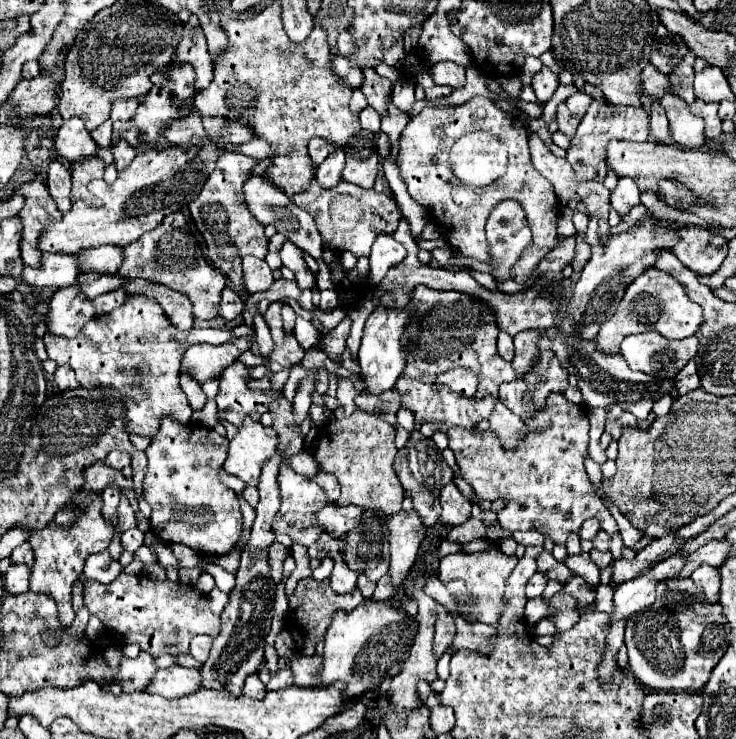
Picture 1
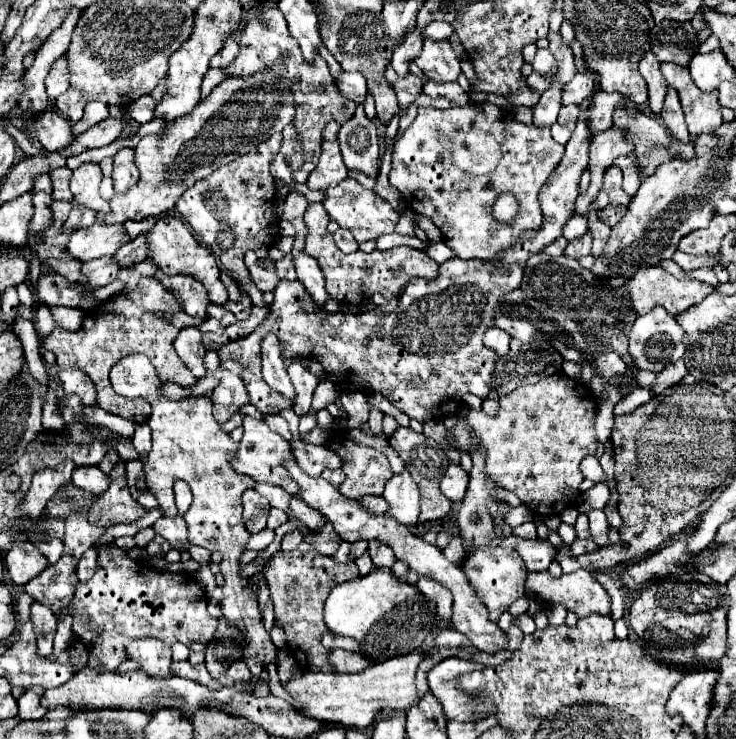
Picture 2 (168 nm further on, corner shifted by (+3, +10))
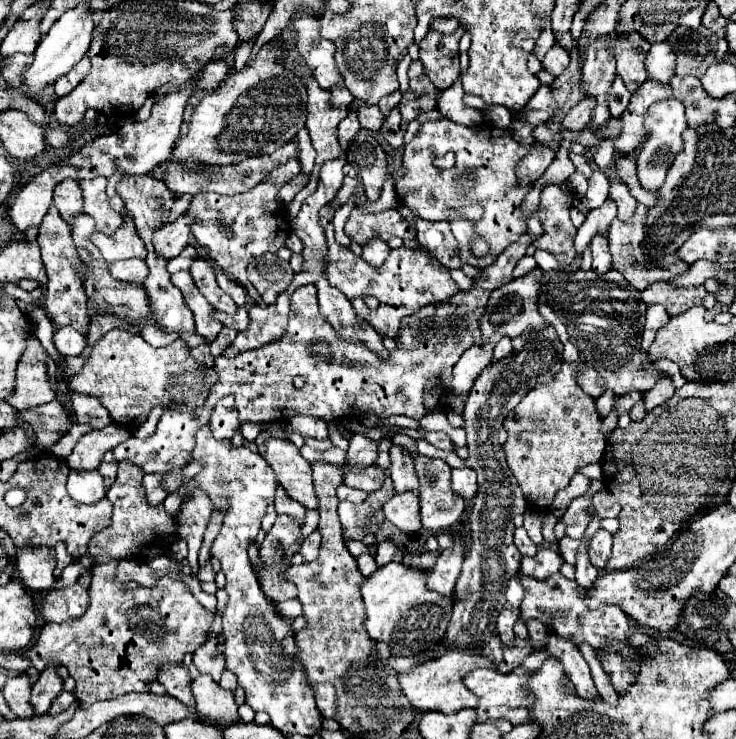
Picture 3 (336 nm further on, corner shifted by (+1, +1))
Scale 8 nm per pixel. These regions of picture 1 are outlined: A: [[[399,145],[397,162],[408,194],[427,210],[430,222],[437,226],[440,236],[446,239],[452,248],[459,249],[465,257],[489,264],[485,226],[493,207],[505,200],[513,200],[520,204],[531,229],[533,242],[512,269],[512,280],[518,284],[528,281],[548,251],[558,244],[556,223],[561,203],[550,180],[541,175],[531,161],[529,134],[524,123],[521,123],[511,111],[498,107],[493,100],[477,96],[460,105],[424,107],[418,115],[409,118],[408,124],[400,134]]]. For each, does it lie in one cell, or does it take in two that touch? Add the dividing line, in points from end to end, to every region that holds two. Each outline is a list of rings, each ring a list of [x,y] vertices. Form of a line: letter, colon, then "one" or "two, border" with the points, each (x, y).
A: one

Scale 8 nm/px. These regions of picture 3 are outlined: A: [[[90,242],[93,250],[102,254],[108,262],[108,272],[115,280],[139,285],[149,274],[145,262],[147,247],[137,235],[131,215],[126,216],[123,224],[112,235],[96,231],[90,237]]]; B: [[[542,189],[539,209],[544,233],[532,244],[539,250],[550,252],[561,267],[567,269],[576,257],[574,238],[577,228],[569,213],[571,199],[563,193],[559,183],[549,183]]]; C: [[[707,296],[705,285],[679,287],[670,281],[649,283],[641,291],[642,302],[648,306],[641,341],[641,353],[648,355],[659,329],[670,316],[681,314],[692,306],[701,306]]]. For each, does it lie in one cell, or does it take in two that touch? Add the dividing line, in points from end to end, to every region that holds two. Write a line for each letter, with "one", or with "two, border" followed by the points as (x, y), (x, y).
A: two, border (144, 260), (137, 257), (129, 257), (108, 263)
B: one
C: two, border (648, 307), (651, 304), (659, 304), (670, 315)

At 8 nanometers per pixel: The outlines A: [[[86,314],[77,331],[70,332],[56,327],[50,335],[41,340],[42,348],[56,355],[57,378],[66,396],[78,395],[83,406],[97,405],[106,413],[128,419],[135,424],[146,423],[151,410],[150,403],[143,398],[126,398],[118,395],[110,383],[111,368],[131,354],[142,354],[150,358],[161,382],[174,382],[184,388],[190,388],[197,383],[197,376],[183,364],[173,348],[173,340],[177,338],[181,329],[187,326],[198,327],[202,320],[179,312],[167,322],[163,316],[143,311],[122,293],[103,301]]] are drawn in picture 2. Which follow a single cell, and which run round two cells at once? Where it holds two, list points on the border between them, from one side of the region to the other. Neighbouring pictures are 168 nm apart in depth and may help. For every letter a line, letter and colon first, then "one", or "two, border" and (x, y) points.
A: two, border (58, 368), (78, 368), (94, 385), (96, 404)

